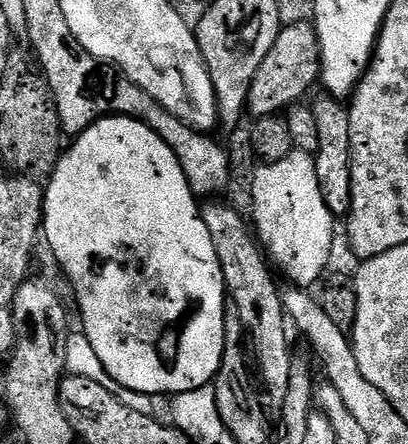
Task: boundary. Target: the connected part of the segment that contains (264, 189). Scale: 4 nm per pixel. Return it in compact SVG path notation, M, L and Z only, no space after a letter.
M294 151L282 161L258 164L253 173L253 217L256 236L264 252L278 270L282 269L297 287L313 287L321 277L329 256L333 253L333 212L323 203L323 191L319 191L319 175L315 175L314 154Z

